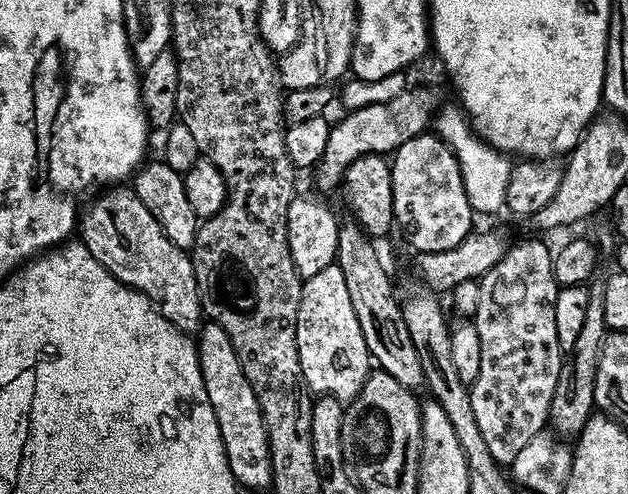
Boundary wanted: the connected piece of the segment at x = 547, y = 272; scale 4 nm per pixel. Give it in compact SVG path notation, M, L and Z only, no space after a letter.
M528 239L532 240L522 240L519 244L511 243L502 256L502 260L496 262L496 266L492 266L492 270L488 270L480 277L478 280L480 302L476 302L476 310L472 314L472 322L476 326L476 334L480 338L480 374L476 376L476 382L469 385L472 409L475 410L476 423L480 428L480 433L484 436L489 453L495 462L501 466L513 465L516 454L520 454L520 450L524 450L524 446L528 446L528 442L532 442L532 438L547 427L550 418L550 407L552 406L552 394L556 394L556 378L560 378L560 370L564 359L560 338L556 338L556 298L558 297L560 285L554 280L552 248L549 248L542 241L545 239Z

